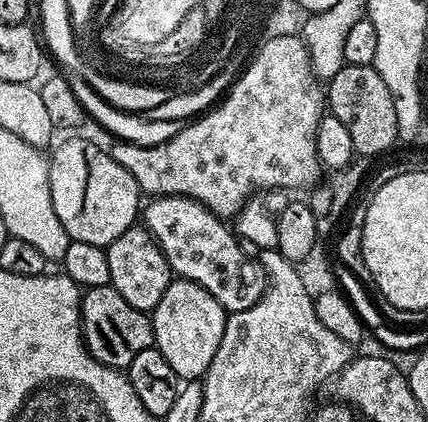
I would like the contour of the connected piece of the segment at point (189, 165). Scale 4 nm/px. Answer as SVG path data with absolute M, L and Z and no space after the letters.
M296 34L293 35L277 35L274 37L266 38L265 42L259 47L255 56L249 60L247 66L240 72L239 78L229 87L227 94L214 106L212 109L206 110L204 114L200 117L194 118L192 122L188 125L182 126L180 130L174 133L169 140L165 143L156 143L155 145L139 145L138 143L126 143L124 141L114 142L114 147L111 147L111 154L115 161L119 161L119 165L123 165L123 169L127 169L127 173L131 173L131 177L135 177L135 181L137 182L137 186L141 188L142 192L146 196L156 197L159 195L185 195L189 199L194 199L195 201L199 201L204 205L206 209L208 209L211 213L215 213L217 218L224 219L226 221L232 220L235 216L241 212L241 207L244 203L249 202L250 199L254 198L258 193L257 191L265 191L268 187L305 187L308 188L310 185L316 184L318 182L317 174L323 171L323 168L320 163L317 162L317 150L315 149L315 129L319 125L319 121L321 120L321 116L326 114L327 111L327 91L323 86L322 80L317 77L317 75L313 72L312 59L309 56L309 51L305 45L305 40L301 37L298 37Z

